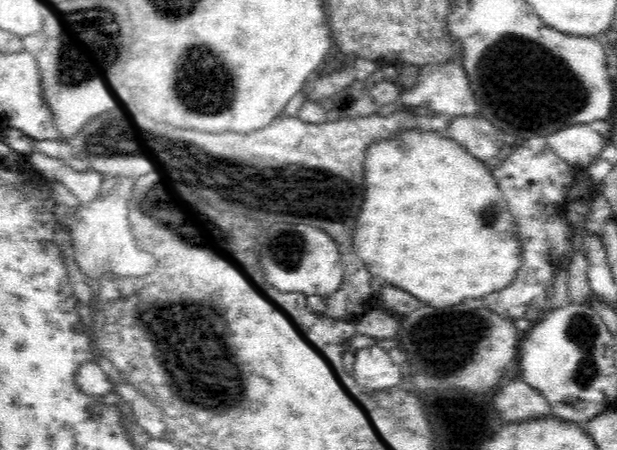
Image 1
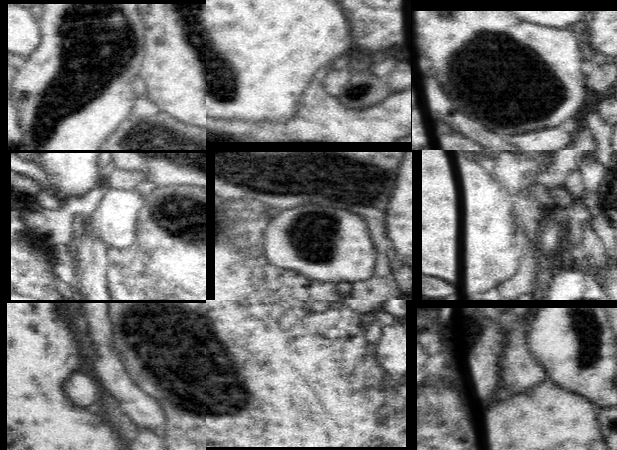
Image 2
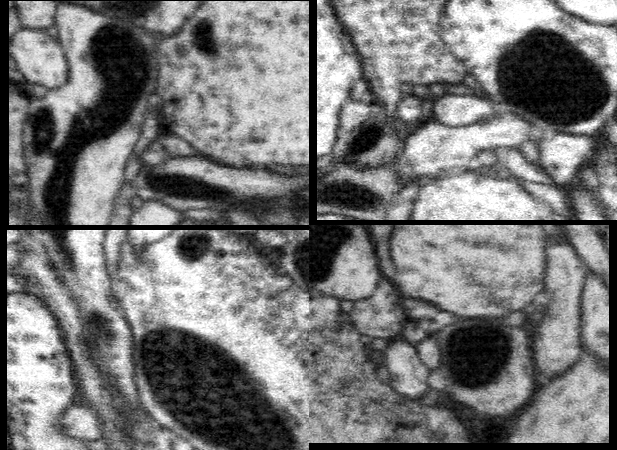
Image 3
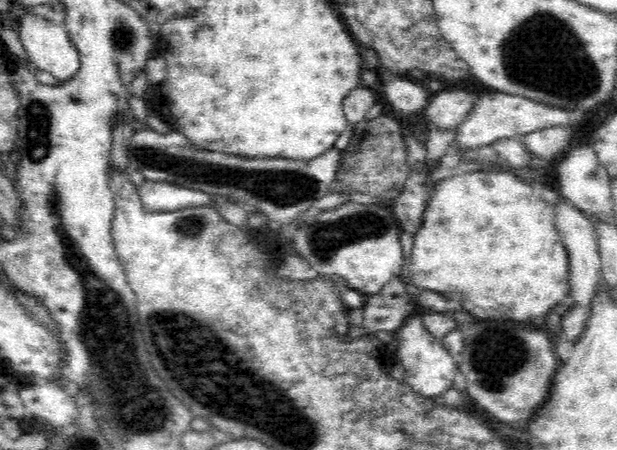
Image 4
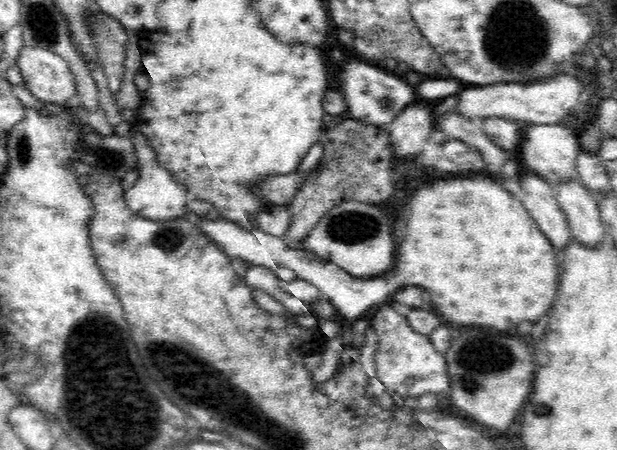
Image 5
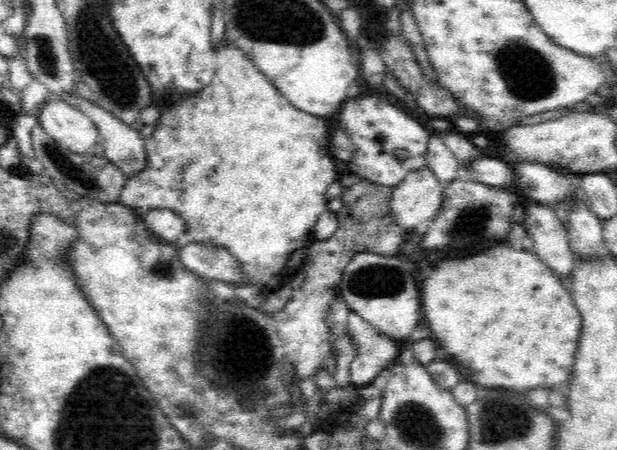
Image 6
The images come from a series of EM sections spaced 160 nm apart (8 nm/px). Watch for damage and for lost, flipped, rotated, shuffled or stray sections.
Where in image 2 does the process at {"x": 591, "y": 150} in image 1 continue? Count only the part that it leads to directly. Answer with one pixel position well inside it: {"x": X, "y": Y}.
{"x": 537, "y": 144}

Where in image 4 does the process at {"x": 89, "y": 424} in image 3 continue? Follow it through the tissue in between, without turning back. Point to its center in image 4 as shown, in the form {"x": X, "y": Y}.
{"x": 47, "y": 401}

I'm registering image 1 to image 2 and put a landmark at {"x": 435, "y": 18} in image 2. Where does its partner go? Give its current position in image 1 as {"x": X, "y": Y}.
{"x": 457, "y": 21}

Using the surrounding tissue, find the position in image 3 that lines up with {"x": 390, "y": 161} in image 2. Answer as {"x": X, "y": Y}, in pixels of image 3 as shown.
{"x": 400, "y": 177}

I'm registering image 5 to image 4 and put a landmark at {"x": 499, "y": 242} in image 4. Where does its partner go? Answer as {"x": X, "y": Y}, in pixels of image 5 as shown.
{"x": 476, "y": 233}

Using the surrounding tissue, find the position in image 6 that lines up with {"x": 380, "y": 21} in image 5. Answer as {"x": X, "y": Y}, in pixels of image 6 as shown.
{"x": 396, "y": 68}

